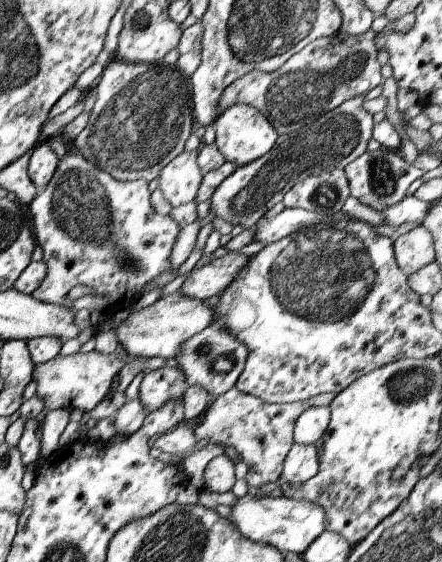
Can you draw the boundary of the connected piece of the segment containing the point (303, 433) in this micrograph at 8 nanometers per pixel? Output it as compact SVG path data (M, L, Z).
M328 406L311 407L304 410L296 420L294 442L302 445L314 445L327 430L330 423L330 408Z

